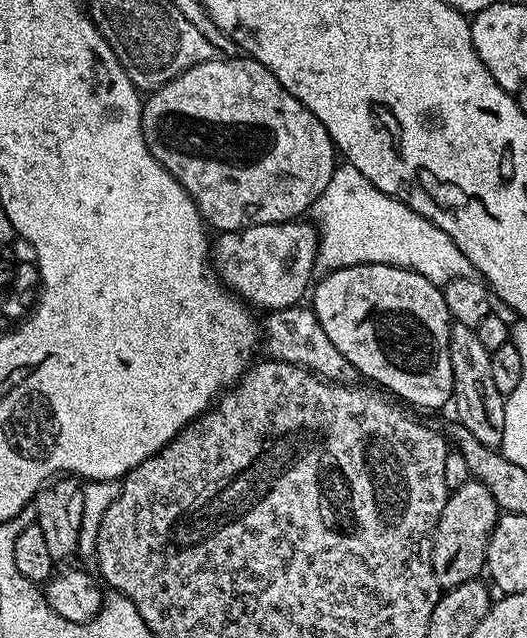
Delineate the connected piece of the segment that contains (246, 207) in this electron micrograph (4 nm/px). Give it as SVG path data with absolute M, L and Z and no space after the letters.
M233 55L223 57L220 61L198 63L182 75L178 75L173 81L167 81L159 89L151 90L140 110L140 130L150 155L154 155L154 159L158 159L158 163L162 163L162 167L166 167L166 171L170 171L170 175L174 175L174 179L182 183L184 190L194 199L205 222L213 230L216 228L216 231L245 229L251 225L277 225L283 221L303 218L322 195L329 180L329 172L338 164L338 153L326 127L322 127L320 120L302 102L294 99L294 95L290 95L290 91L286 91L282 83L278 83L278 79L270 70L247 55Z

